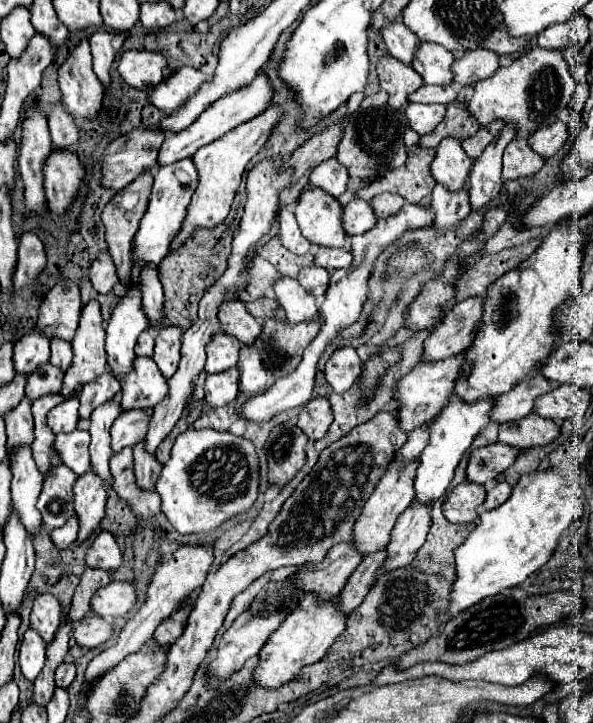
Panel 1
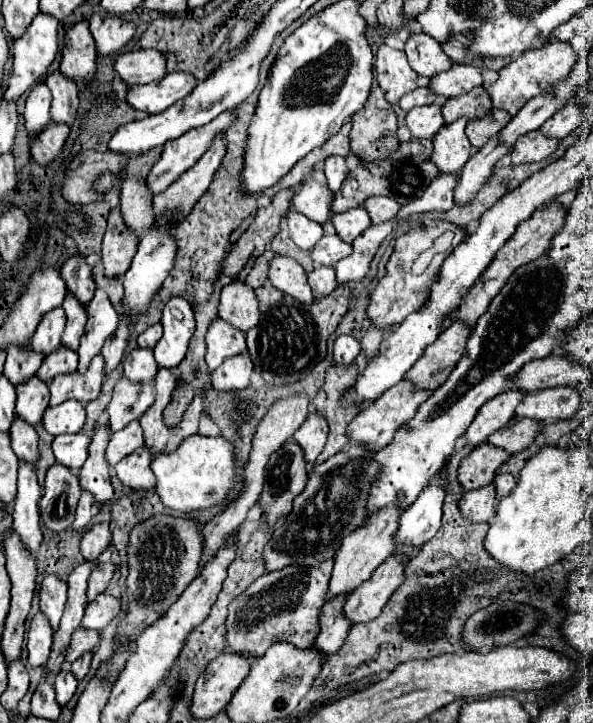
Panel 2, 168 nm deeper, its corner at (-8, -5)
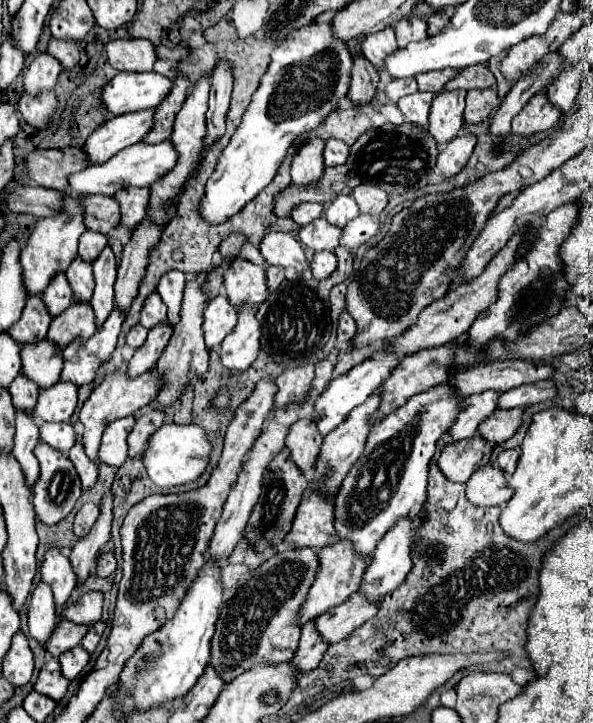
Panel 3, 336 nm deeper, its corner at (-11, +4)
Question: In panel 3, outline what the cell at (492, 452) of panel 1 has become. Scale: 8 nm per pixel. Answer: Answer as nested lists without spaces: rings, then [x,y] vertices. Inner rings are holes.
[[[473,436],[447,444],[437,460],[437,466],[449,480],[467,482],[477,468],[489,464],[489,456],[491,446],[481,436]]]

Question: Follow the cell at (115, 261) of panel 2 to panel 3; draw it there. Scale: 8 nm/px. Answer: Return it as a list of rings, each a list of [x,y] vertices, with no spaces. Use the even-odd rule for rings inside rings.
[[[127,186],[115,194],[115,200],[121,204],[121,224],[131,230],[143,220],[143,208],[147,206],[149,190]]]

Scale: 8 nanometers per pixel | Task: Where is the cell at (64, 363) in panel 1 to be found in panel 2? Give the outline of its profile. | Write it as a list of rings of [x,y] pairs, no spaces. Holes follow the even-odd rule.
[[[68,293],[64,299],[64,311],[66,311],[66,329],[62,335],[64,347],[78,351],[80,347],[80,337],[84,335],[84,325],[86,325],[86,311],[80,309],[76,299]]]

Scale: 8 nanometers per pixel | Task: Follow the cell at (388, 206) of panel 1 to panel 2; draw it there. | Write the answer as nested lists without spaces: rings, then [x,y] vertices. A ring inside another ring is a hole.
[[[372,197],[372,199],[366,199],[364,207],[368,209],[372,223],[390,221],[390,219],[394,219],[396,213],[400,211],[398,201],[396,201],[396,199],[388,199],[388,197]]]

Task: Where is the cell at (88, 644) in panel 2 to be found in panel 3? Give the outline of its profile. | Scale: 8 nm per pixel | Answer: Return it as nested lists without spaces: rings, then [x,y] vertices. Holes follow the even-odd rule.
[[[61,620],[61,622],[53,628],[49,640],[45,642],[45,650],[47,650],[53,658],[59,658],[63,652],[75,648],[75,646],[81,642],[81,638],[87,634],[87,630],[89,630],[89,626],[79,626],[79,624]]]

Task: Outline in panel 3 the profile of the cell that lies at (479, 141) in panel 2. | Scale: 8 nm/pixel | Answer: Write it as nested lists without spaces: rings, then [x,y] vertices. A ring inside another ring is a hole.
[[[485,88],[485,90],[469,90],[465,96],[465,102],[467,102],[463,112],[465,122],[477,124],[483,118],[487,118],[499,106],[501,100],[497,98],[493,88]]]

